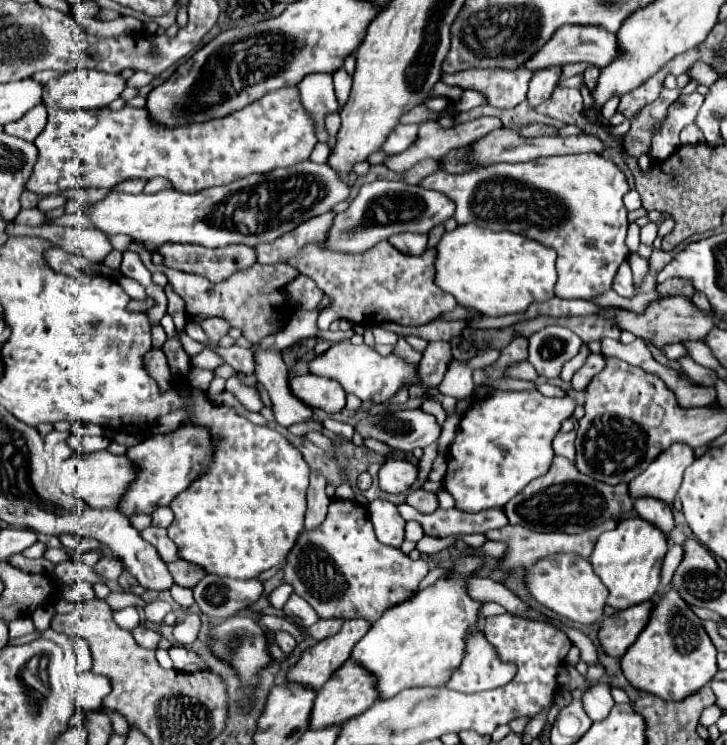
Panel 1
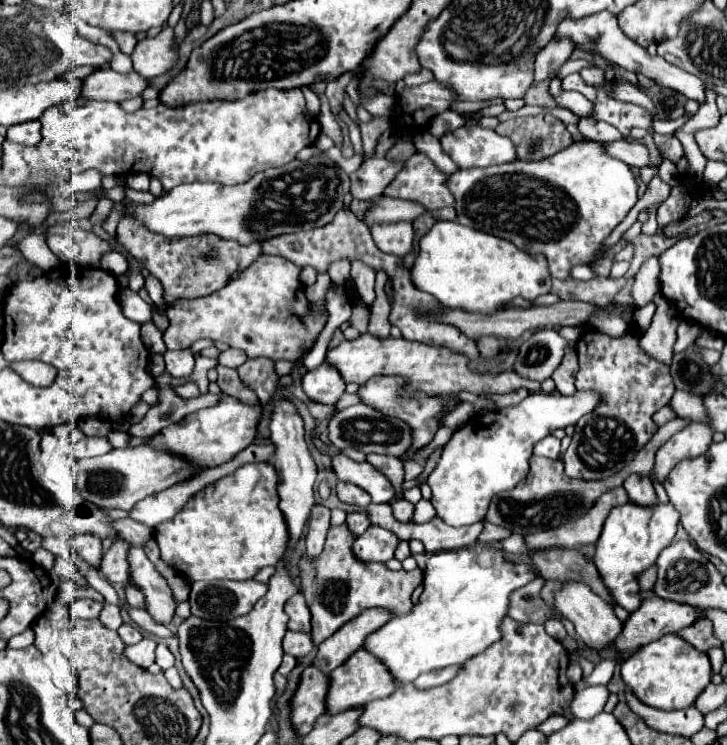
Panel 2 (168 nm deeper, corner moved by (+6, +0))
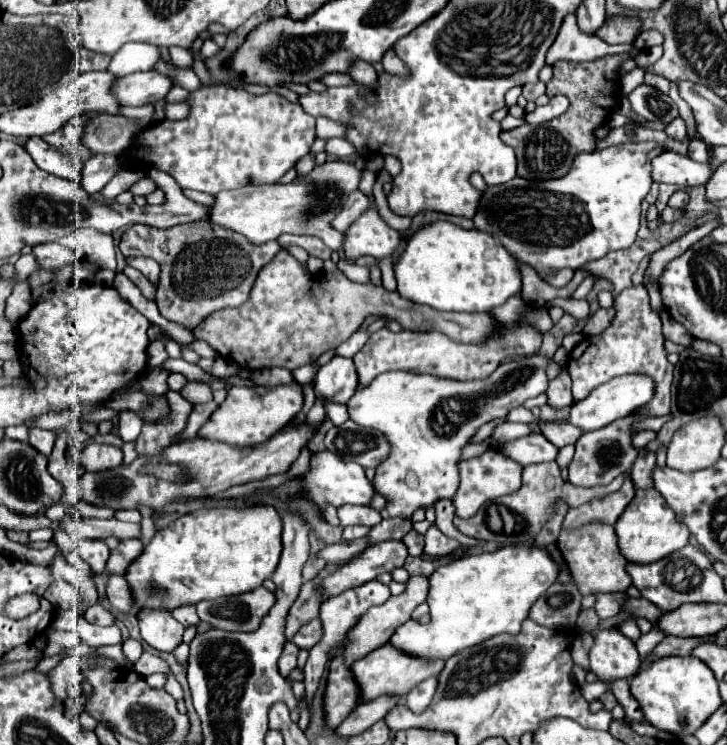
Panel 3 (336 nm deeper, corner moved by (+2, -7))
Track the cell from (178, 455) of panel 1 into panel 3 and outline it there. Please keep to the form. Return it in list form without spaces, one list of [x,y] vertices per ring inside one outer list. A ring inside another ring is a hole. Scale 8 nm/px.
[[[299,383],[279,385],[279,387],[231,387],[227,391],[227,399],[213,411],[207,423],[199,429],[199,437],[223,441],[235,447],[255,447],[259,443],[269,441],[273,433],[285,427],[301,409],[303,393]]]

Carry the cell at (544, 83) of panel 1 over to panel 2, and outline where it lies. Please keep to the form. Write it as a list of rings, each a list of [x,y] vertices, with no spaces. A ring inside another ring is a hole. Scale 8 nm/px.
[[[555,38],[537,54],[535,60],[535,82],[541,82],[549,78],[551,72],[557,72],[567,58],[573,54],[577,46],[571,46],[571,42],[555,42]]]

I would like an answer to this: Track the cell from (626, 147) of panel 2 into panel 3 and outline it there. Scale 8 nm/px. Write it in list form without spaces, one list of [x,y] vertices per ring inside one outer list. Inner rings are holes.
[[[663,151],[651,161],[651,177],[657,183],[673,183],[681,189],[703,185],[711,175],[709,163],[695,163],[687,155]]]

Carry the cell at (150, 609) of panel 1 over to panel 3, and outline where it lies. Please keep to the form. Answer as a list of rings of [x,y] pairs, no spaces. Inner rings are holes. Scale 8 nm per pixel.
[[[109,577],[107,583],[107,597],[111,601],[111,605],[123,613],[129,613],[135,609],[135,599],[133,599],[133,591],[127,583],[125,577]]]

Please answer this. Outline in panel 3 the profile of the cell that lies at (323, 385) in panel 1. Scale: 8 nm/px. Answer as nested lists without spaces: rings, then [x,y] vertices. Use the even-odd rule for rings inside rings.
[[[333,357],[327,365],[323,365],[313,383],[313,391],[317,399],[335,399],[337,403],[347,403],[357,389],[357,373],[355,365],[347,357]]]

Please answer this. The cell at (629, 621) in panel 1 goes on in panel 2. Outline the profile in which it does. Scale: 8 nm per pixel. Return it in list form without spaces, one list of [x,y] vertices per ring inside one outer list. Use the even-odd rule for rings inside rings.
[[[657,596],[647,598],[647,600],[643,600],[641,608],[635,610],[635,612],[629,616],[629,620],[625,622],[623,632],[621,632],[621,636],[617,638],[615,646],[617,646],[617,650],[631,654],[631,652],[639,650],[641,646],[659,640],[661,636],[665,636],[665,634],[669,634],[669,632],[679,632],[679,630],[691,626],[691,622],[697,622],[697,620],[703,618],[703,616],[705,616],[705,610],[703,610],[703,608],[693,608],[693,606],[687,606],[687,604],[681,604],[681,602],[663,600],[663,598],[657,598]]]

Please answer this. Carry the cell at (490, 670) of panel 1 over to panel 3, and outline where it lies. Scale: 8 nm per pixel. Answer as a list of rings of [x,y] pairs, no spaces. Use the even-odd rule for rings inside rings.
[[[429,677],[427,681],[423,681],[423,683],[419,683],[405,699],[403,699],[403,703],[415,713],[419,713],[419,711],[423,711],[429,703],[431,703],[431,699],[433,699],[433,695],[435,695],[435,691],[437,691],[437,677]]]

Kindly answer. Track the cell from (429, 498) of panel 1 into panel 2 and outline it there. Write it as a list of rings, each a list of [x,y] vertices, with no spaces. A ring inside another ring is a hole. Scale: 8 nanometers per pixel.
[[[407,500],[393,502],[391,508],[393,508],[393,514],[395,514],[395,520],[399,520],[399,522],[409,522],[409,518],[413,516],[413,504],[407,502]]]

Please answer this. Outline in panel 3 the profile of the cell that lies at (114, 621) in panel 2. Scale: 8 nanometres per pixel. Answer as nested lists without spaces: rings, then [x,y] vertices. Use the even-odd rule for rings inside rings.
[[[79,619],[79,627],[77,633],[81,635],[81,639],[91,645],[91,647],[99,647],[99,645],[119,645],[121,639],[121,631],[117,625],[111,627],[97,627],[87,623],[85,619]]]

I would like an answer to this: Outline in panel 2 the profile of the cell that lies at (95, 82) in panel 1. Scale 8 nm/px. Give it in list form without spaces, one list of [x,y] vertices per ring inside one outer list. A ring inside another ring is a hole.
[[[97,70],[83,80],[81,96],[89,100],[107,100],[107,102],[123,102],[135,96],[141,96],[149,86],[149,80],[139,76],[135,70],[127,74],[119,74],[115,70]]]

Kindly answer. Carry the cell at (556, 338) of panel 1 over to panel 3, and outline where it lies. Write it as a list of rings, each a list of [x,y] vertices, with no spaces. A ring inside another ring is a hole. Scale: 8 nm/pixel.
[[[533,353],[515,361],[501,363],[491,377],[483,381],[447,381],[433,375],[417,375],[417,373],[403,373],[403,371],[391,371],[379,375],[371,385],[357,389],[357,393],[349,399],[349,419],[363,425],[365,429],[381,431],[391,441],[391,453],[383,465],[377,467],[373,485],[377,493],[383,493],[387,497],[385,509],[381,509],[383,519],[389,517],[411,517],[415,509],[419,507],[431,507],[437,499],[451,499],[459,485],[457,475],[457,461],[461,447],[467,445],[471,435],[477,431],[477,427],[493,421],[503,419],[511,409],[523,405],[525,399],[537,397],[547,391],[549,377],[547,367],[553,359],[545,357],[541,353]],[[449,399],[455,399],[463,405],[459,413],[455,413],[449,407]]]

